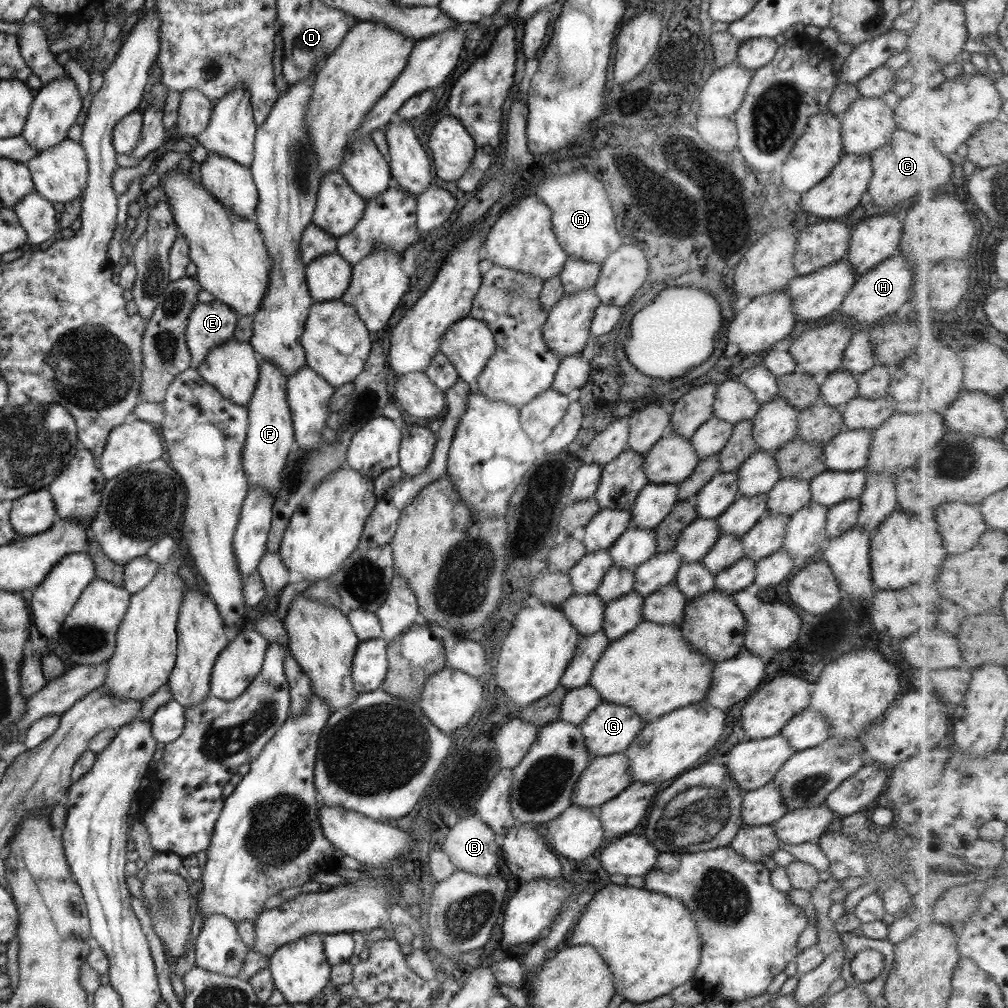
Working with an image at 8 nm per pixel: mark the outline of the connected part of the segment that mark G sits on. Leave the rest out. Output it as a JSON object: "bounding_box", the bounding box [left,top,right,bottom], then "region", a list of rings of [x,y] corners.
{"bounding_box":[578,701,642,759],"region":[[[601,701],[580,722],[578,729],[592,759],[624,751],[642,725],[641,716],[629,706]]]}

